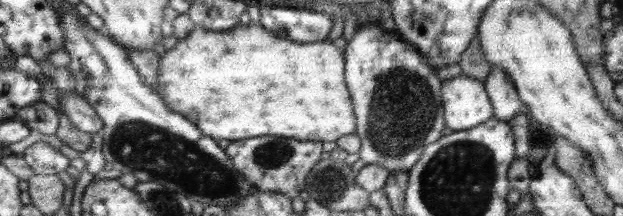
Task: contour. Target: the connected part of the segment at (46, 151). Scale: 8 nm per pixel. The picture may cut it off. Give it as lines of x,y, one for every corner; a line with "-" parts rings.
42,140
30,145
20,155
37,174
54,175
70,167
71,159

